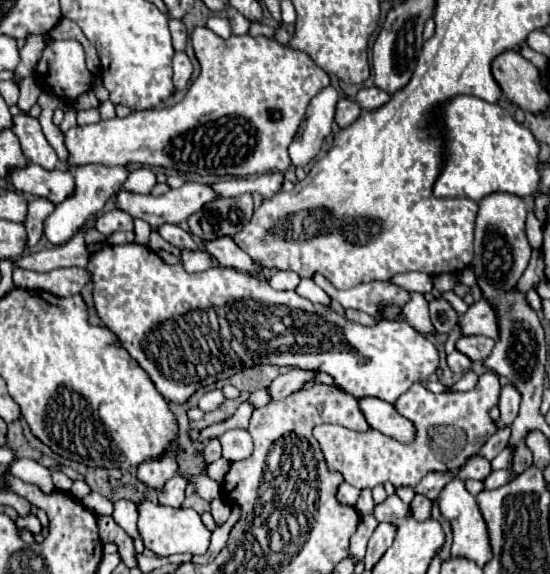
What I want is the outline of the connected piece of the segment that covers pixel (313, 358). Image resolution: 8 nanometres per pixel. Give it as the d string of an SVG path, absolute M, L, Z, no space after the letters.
M124 243L96 251L90 257L88 271L92 273L94 303L100 319L150 375L162 397L174 403L184 403L200 387L228 379L254 365L324 371L334 379L338 391L354 399L378 397L394 403L414 383L428 381L440 363L438 349L404 321L378 321L372 327L358 325L326 305L314 305L294 291L276 291L268 281L236 269L210 267L202 273L186 273L180 263L164 263L150 247Z

